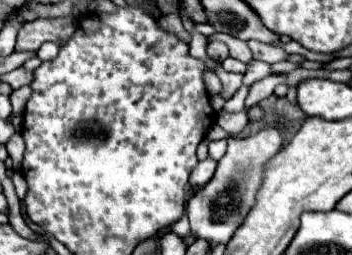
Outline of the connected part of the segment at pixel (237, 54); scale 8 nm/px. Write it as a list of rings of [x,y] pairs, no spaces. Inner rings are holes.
[[[216,32],[208,37],[209,42],[213,42],[213,38],[218,38],[224,41],[229,49],[229,56],[241,61],[244,64],[249,64],[253,59],[253,55],[246,42],[241,41],[233,36],[227,36],[222,32]]]

